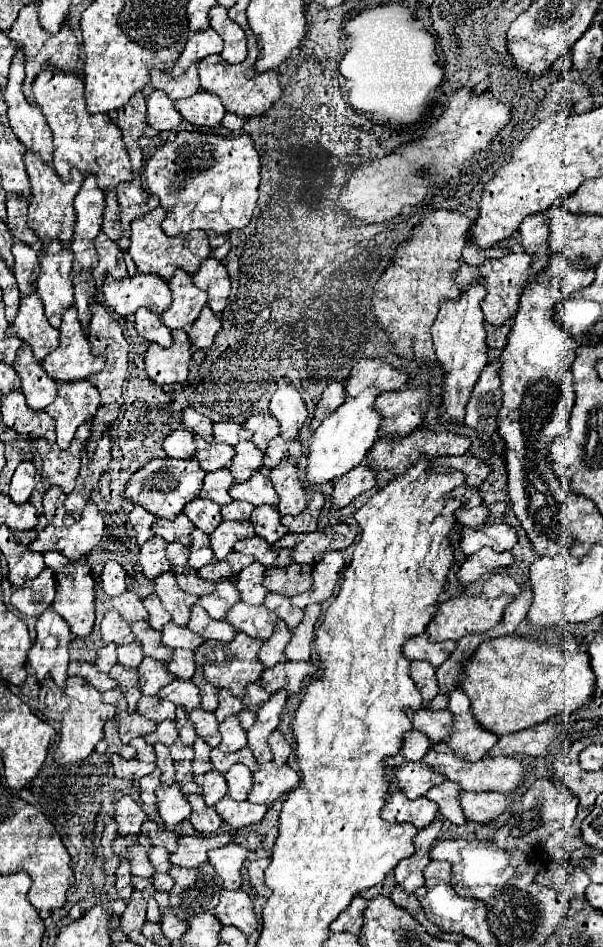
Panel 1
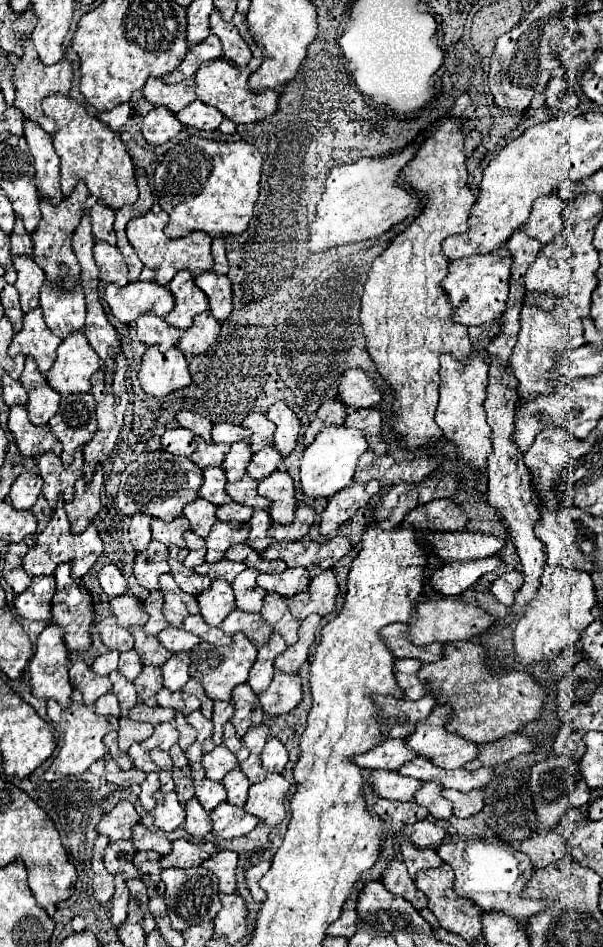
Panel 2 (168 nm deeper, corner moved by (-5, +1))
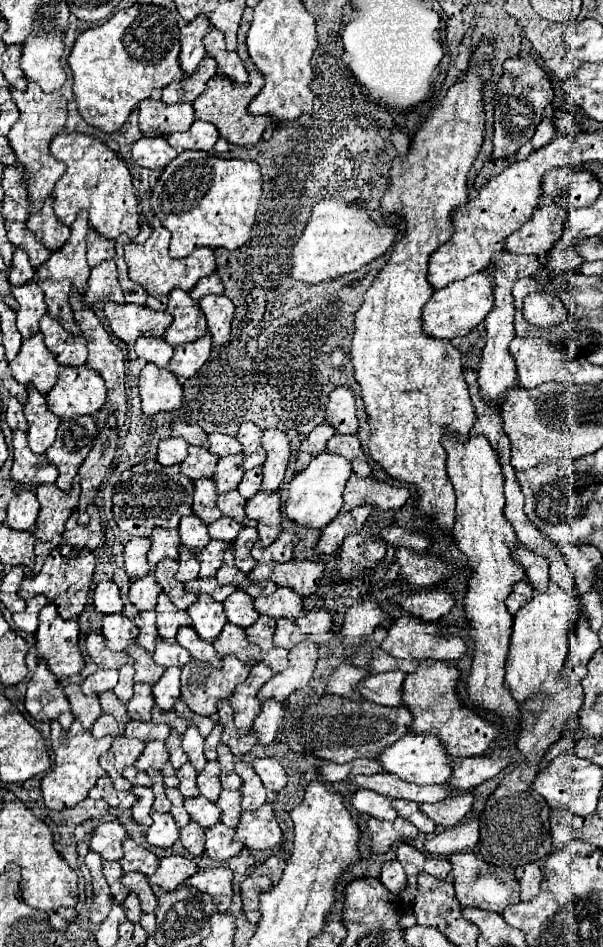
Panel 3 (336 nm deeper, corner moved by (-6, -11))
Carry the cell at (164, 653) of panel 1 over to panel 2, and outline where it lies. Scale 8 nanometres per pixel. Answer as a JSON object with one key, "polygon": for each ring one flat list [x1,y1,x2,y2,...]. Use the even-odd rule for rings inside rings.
{"polygon":[[135,626,129,632,135,638,135,650,137,650,143,666,147,666,147,664,151,664,151,666,163,666,169,660,171,652,167,652,159,644,159,640,155,636,147,636,141,626]]}

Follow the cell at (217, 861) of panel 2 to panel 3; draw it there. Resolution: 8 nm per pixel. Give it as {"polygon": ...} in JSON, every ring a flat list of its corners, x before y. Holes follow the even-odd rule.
{"polygon":[[210,868,210,870,200,870,198,874,190,876,186,880,188,886,198,888,200,892,206,892,214,898,214,904,220,912,228,912,232,906,232,878,234,872,230,868]]}

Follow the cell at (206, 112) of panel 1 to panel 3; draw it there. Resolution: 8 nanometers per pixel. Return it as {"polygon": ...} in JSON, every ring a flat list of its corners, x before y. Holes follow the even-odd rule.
{"polygon":[[194,120,194,124,186,132,176,132,168,136,168,142,176,150,210,150,218,142,220,134,210,122]]}

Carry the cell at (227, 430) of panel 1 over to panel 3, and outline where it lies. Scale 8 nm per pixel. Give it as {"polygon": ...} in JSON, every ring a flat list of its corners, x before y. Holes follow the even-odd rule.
{"polygon":[[208,434,208,444,210,444,210,452,218,456,242,452,240,442,236,442,234,436,226,436,226,434]]}

